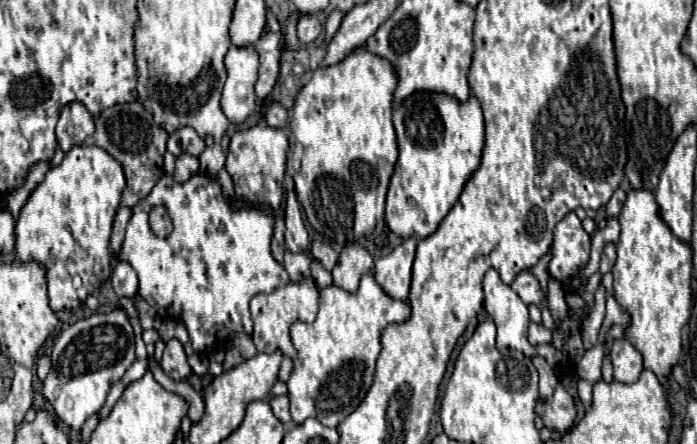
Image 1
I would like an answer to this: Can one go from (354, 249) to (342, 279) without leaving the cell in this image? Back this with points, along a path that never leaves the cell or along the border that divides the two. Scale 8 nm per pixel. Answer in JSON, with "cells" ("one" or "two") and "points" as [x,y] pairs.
{"cells":"one","points":[[348,265]]}

